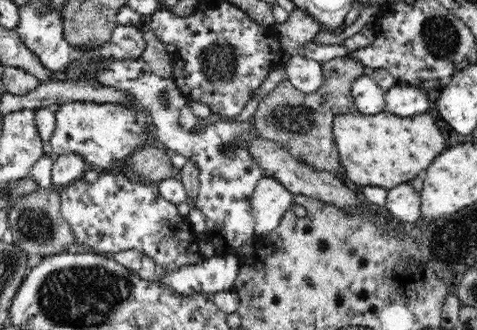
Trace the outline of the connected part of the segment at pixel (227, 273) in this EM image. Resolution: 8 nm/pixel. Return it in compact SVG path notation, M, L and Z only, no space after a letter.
M207 253L195 265L183 265L162 277L160 282L179 295L199 292L217 295L219 291L233 289L238 273L237 255L214 256Z

